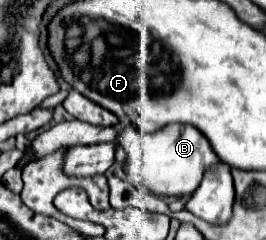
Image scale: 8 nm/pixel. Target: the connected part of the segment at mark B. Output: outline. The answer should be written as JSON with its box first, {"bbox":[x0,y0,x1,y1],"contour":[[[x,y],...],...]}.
{"bbox":[142,124,220,196],"contour":[[[168,124],[152,134],[142,134],[144,184],[156,196],[190,196],[200,186],[206,170],[210,170],[218,162],[220,158],[214,154],[208,138],[190,124]]]}

